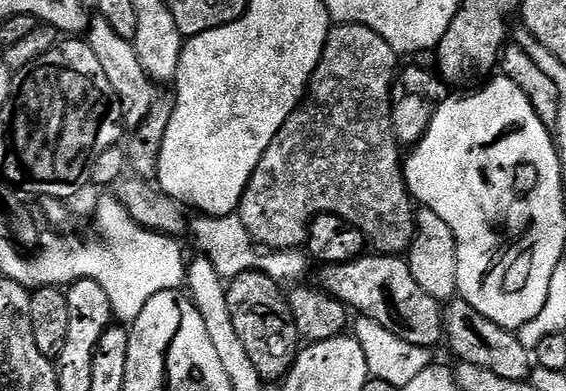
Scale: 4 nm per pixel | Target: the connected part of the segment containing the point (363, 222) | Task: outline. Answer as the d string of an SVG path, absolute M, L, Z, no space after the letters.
M341 23L333 26L326 37L326 45L322 49L322 57L314 69L312 79L308 83L308 89L304 92L303 100L292 116L278 129L274 141L270 141L270 149L262 153L262 161L254 169L250 181L244 190L244 196L238 208L240 220L250 233L250 237L261 247L271 247L277 251L300 249L308 242L308 224L318 215L337 215L346 221L353 223L364 234L365 240L372 243L377 252L386 255L403 256L412 246L416 236L416 211L414 200L408 193L408 187L404 184L404 165L402 162L402 148L396 142L394 133L394 121L392 120L392 82L396 80L398 70L398 53L384 40L381 35L374 33L361 23Z

